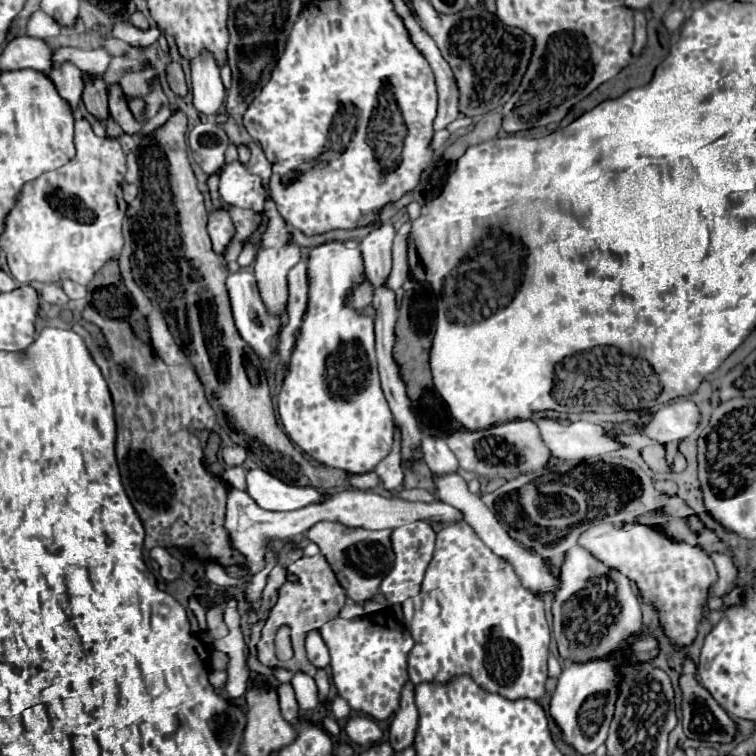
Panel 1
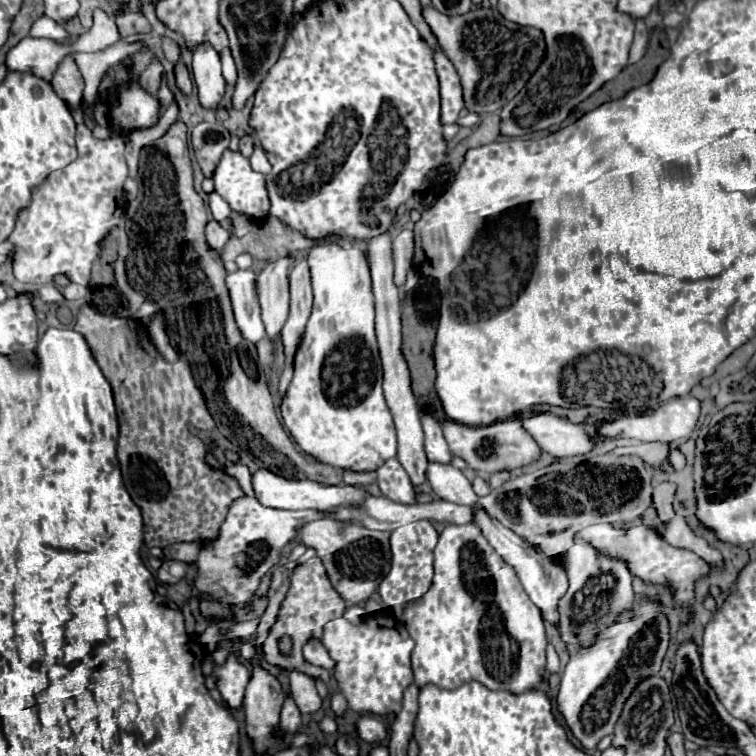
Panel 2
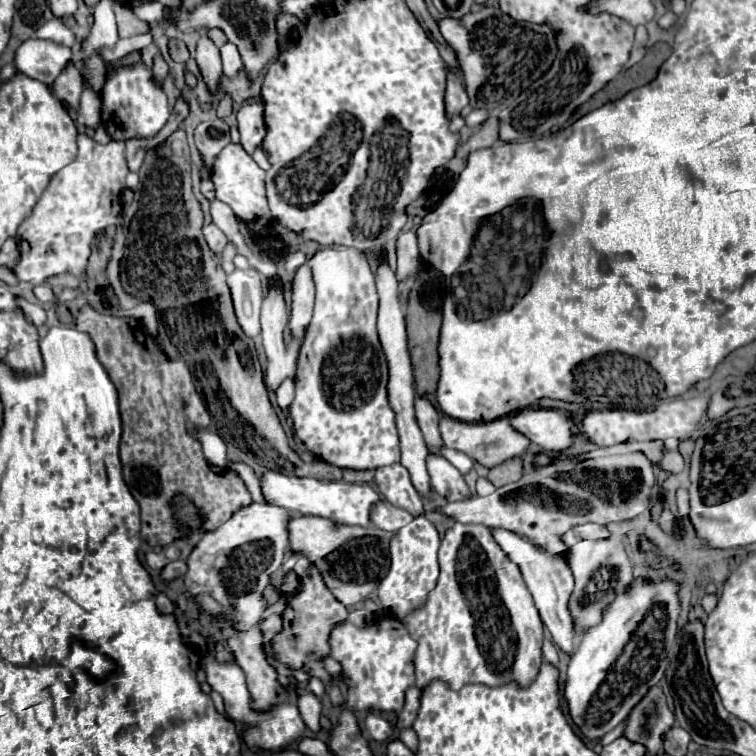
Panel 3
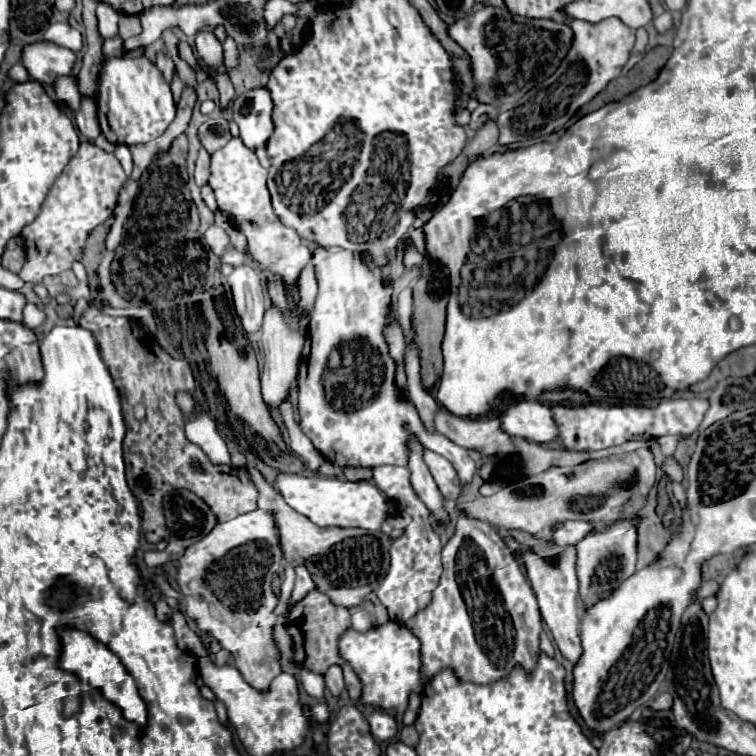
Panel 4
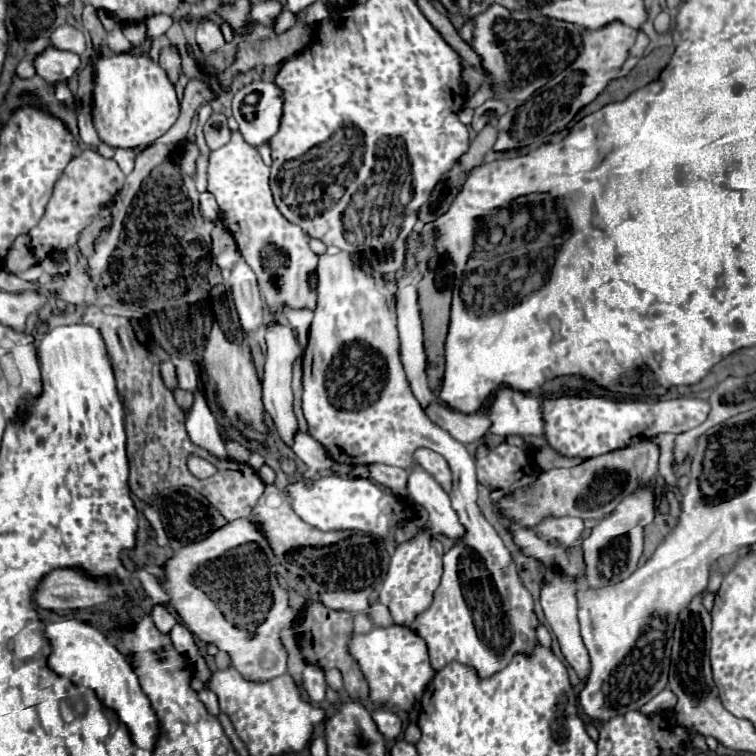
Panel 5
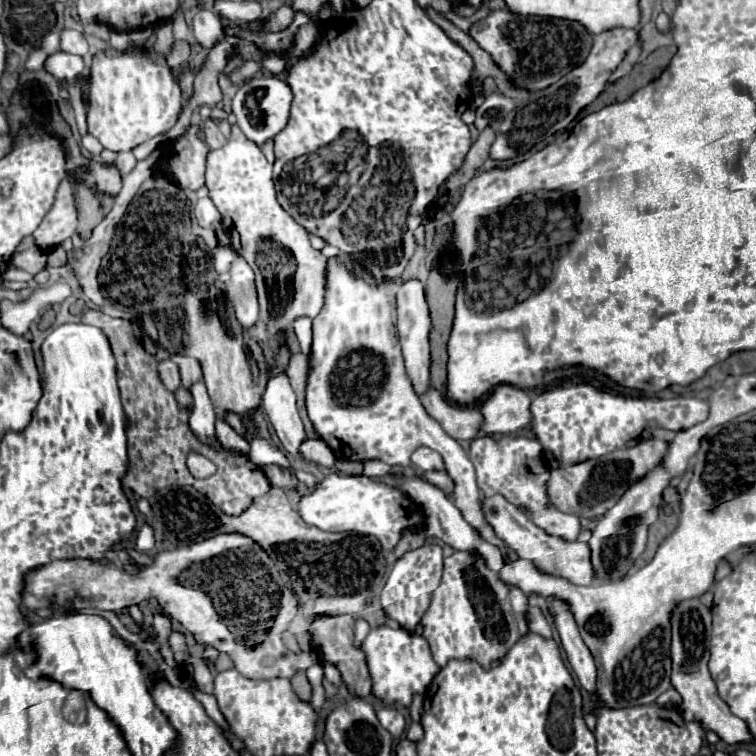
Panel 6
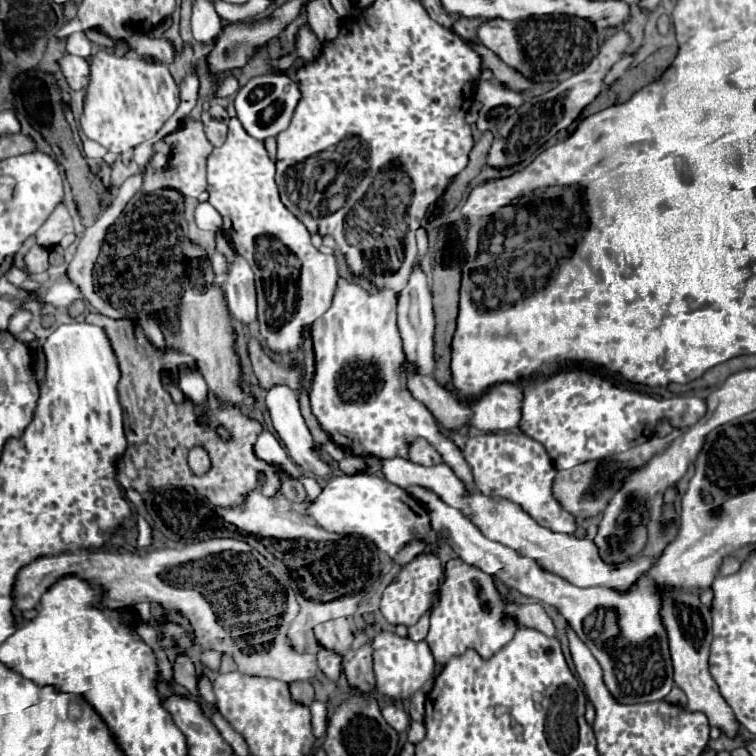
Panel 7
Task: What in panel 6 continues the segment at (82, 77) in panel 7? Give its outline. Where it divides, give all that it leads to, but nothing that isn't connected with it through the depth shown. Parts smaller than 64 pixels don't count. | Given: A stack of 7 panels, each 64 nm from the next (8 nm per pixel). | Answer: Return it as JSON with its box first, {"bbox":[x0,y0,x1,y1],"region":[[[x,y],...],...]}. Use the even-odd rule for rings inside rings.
{"bbox":[44,52,84,84],"region":[[[54,52],[52,56],[48,56],[44,68],[52,76],[62,78],[66,84],[74,84],[78,80],[78,74],[82,74],[82,70],[84,70],[84,60],[80,56],[74,56],[74,54]]]}

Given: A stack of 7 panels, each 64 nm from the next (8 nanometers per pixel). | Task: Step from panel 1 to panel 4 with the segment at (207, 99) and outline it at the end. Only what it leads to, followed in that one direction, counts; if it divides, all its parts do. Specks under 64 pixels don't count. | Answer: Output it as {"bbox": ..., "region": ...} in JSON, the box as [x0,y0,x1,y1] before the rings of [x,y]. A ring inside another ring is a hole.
{"bbox":[196,30,222,66],"region":[[[200,30],[196,34],[196,50],[198,56],[208,64],[208,66],[218,66],[222,64],[222,42],[216,40],[214,30]]]}

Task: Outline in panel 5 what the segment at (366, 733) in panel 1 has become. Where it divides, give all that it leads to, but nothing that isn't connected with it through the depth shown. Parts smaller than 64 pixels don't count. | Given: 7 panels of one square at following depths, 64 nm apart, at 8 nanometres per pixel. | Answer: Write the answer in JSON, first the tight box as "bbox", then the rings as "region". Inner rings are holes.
{"bbox":[372,708,402,740],"region":[[[380,708],[380,710],[376,710],[376,712],[372,714],[372,718],[374,718],[374,722],[378,724],[378,730],[380,730],[388,740],[396,740],[396,738],[402,734],[402,720],[400,720],[394,712],[390,712],[390,710],[386,710],[386,708]]]}

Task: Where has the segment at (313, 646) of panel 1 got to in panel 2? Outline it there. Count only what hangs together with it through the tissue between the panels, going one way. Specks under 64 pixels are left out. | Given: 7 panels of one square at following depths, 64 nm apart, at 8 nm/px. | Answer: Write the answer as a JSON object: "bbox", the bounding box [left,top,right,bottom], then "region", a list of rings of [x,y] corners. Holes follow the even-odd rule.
{"bbox":[308,646,336,670],"region":[[[314,646],[312,652],[308,654],[308,658],[310,658],[312,664],[322,666],[322,668],[326,668],[326,670],[334,670],[334,666],[336,666],[336,662],[328,656],[328,652],[326,652],[322,646]]]}

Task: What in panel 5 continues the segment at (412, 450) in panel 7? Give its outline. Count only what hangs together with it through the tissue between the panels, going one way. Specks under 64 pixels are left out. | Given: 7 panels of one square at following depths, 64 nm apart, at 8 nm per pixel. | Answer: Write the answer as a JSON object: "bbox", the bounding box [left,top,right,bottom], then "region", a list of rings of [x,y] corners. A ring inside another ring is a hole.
{"bbox":[414,448,452,492],"region":[[[418,448],[418,450],[414,452],[414,462],[416,462],[418,466],[422,466],[428,474],[432,474],[432,476],[436,478],[436,482],[438,482],[446,492],[450,492],[452,474],[450,474],[448,462],[446,462],[440,454],[436,454],[436,452],[428,450],[428,448]]]}

